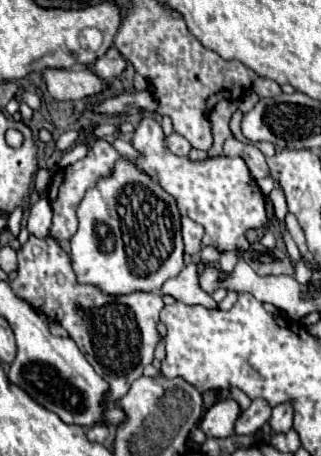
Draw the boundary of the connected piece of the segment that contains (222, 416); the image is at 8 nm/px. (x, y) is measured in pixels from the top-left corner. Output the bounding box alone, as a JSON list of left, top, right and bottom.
[198,399,240,437]

